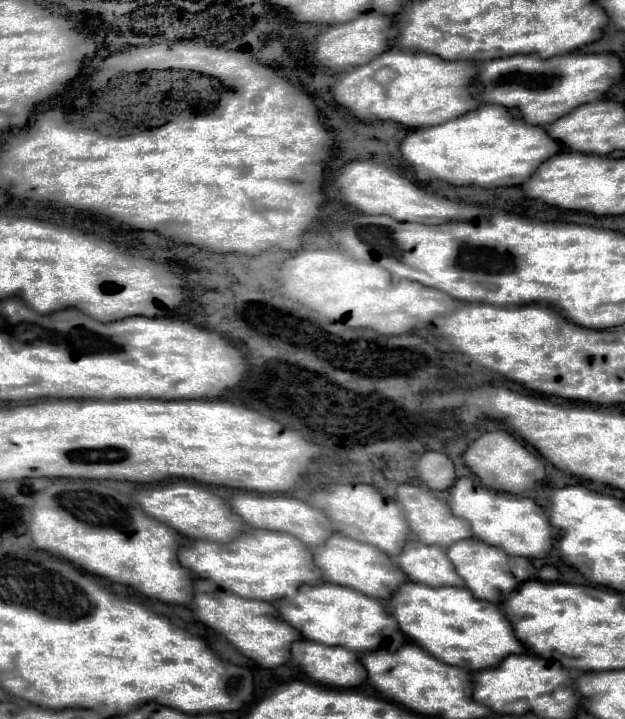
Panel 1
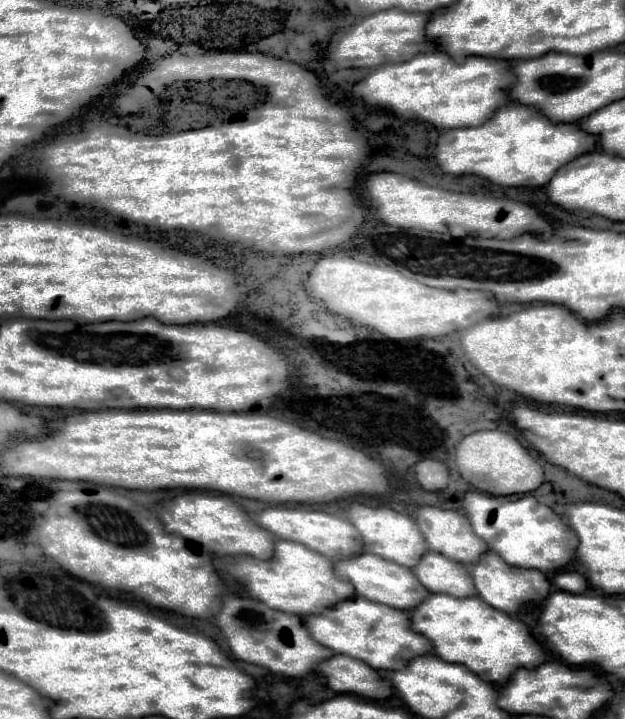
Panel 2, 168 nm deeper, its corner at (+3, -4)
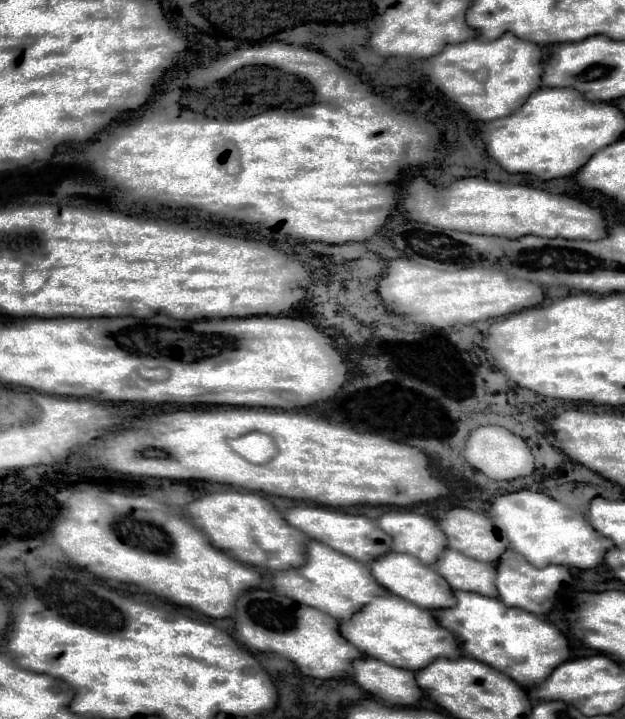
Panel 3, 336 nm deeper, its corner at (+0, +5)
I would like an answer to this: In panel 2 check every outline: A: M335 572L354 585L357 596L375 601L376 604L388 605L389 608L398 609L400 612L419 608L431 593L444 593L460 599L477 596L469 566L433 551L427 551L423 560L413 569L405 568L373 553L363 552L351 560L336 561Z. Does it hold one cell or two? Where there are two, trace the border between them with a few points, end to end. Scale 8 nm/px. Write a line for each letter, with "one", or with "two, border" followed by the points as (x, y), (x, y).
A: two, border (411, 569), (419, 582), (430, 593)

